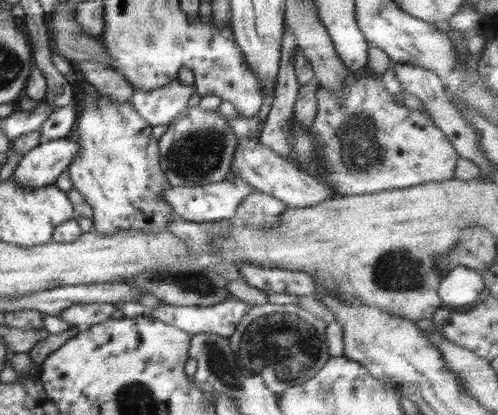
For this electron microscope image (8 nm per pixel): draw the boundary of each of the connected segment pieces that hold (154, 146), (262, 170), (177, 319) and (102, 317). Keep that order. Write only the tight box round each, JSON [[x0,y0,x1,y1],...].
[[67,94,175,236],[230,138,335,208],[147,298,254,338],[57,303,117,331]]

